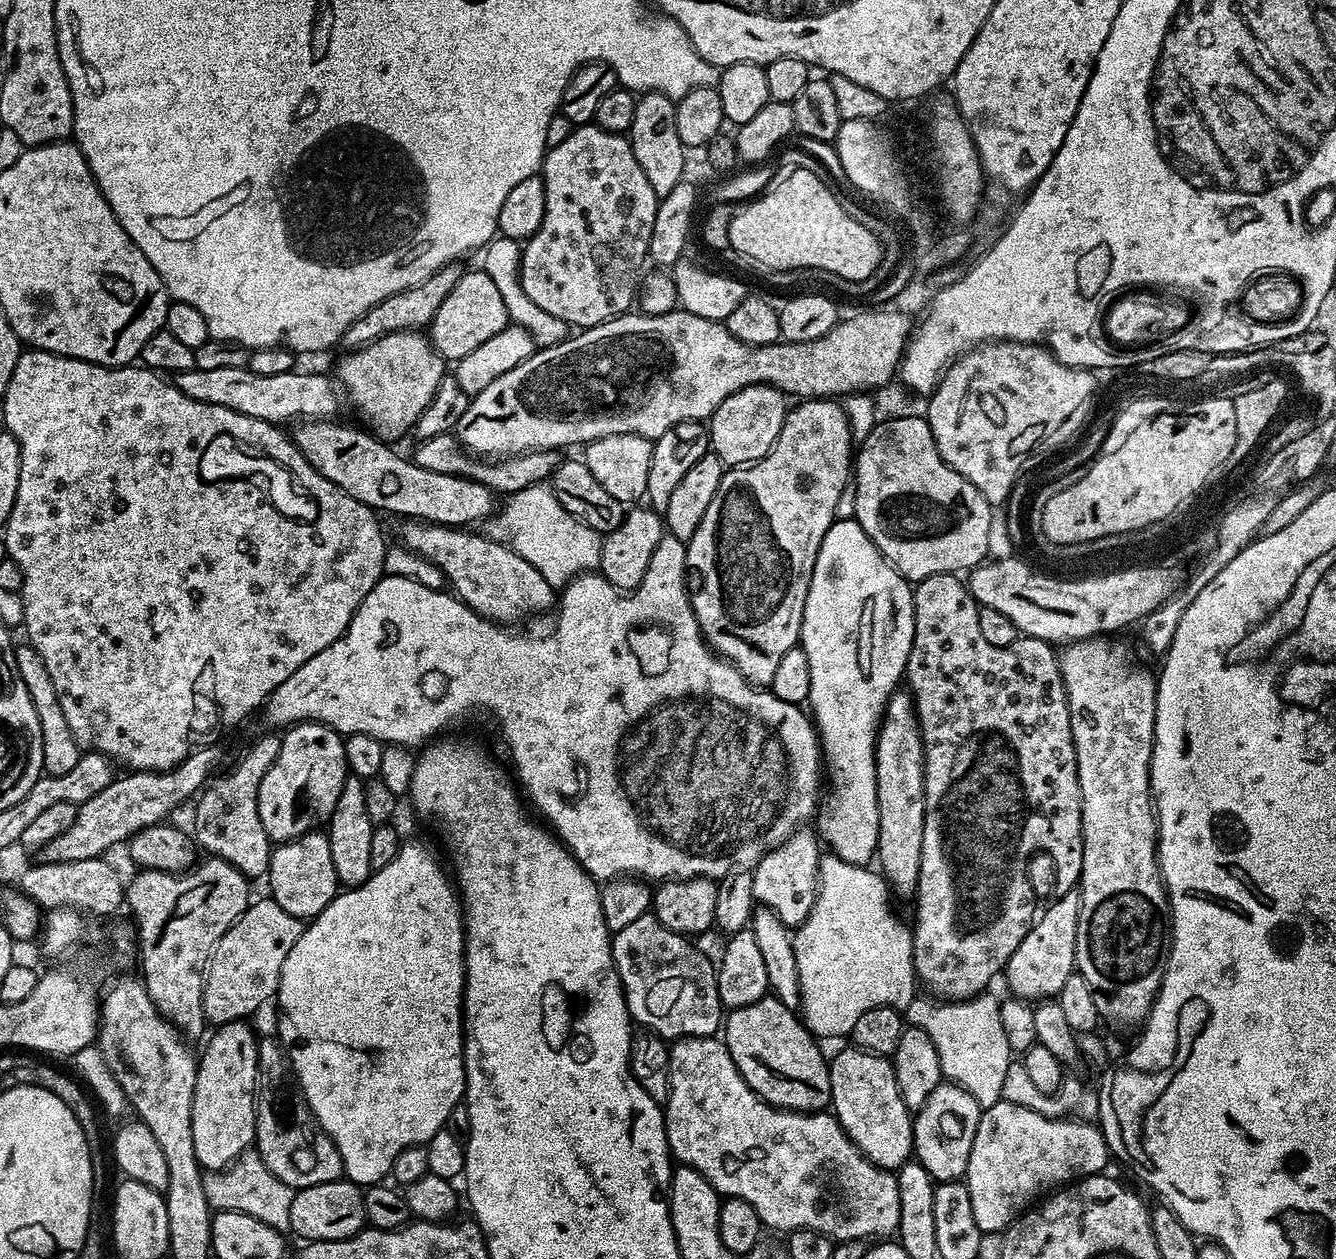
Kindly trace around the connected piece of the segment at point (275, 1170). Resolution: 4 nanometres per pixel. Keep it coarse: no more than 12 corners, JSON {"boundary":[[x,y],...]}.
{"boundary":[[258,1046],[255,1151],[295,1190],[341,1179],[336,1143]]}

